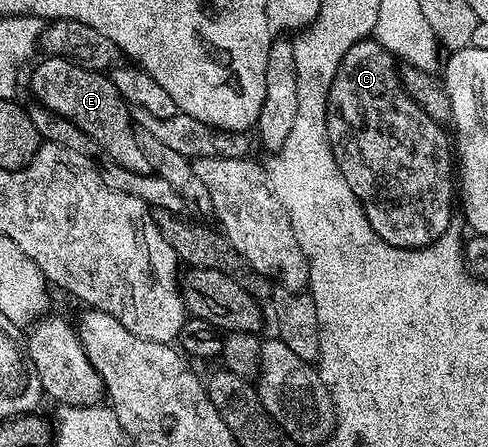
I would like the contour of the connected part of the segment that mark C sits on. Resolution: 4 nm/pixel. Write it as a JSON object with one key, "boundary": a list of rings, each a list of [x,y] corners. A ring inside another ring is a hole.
{"boundary":[[[374,37],[355,42],[353,48],[349,48],[349,52],[345,52],[345,56],[333,76],[333,84],[329,88],[329,96],[327,97],[327,135],[331,141],[331,151],[335,157],[335,162],[341,168],[341,176],[345,176],[345,184],[349,184],[349,188],[353,188],[353,196],[357,196],[357,200],[361,204],[361,208],[365,212],[369,224],[375,229],[375,234],[381,236],[381,240],[385,240],[397,248],[416,250],[419,246],[432,246],[446,230],[452,229],[451,201],[454,198],[456,201],[457,198],[456,191],[455,194],[451,191],[451,174],[453,178],[453,142],[449,137],[448,131],[446,134],[443,131],[446,129],[440,123],[434,122],[419,107],[407,89],[404,88],[400,71],[397,69],[397,66],[395,70],[395,65],[397,65],[395,55],[389,53],[380,42],[376,42]]]}

